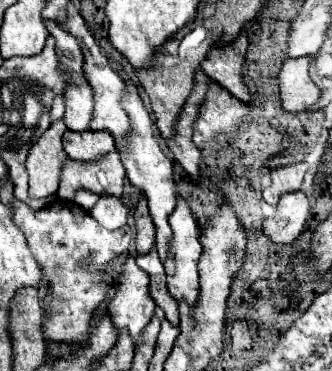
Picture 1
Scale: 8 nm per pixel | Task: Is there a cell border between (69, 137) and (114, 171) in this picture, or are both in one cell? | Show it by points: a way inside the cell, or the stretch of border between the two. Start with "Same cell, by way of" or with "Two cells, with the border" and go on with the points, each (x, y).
Two cells, with the border (69, 159), (75, 160), (77, 163), (96, 163), (98, 160), (103, 159), (104, 156), (107, 156), (110, 152), (113, 152), (115, 149), (118, 149)

